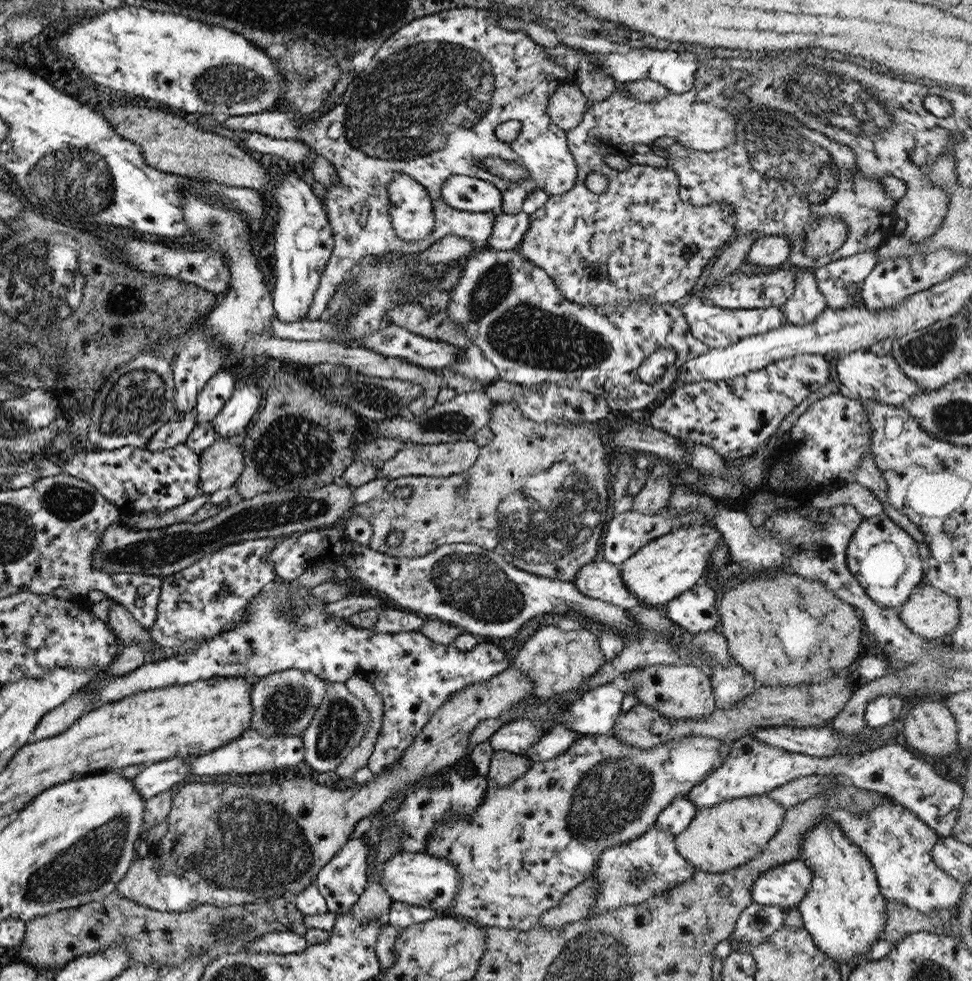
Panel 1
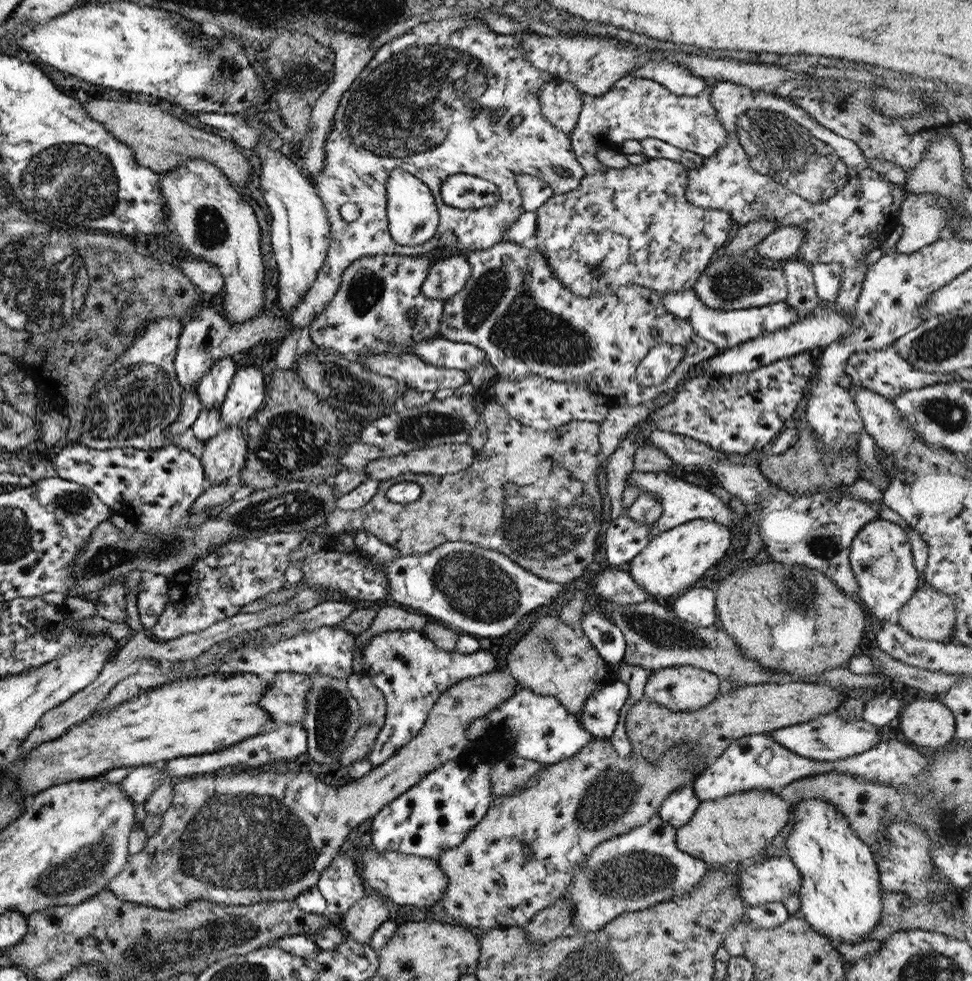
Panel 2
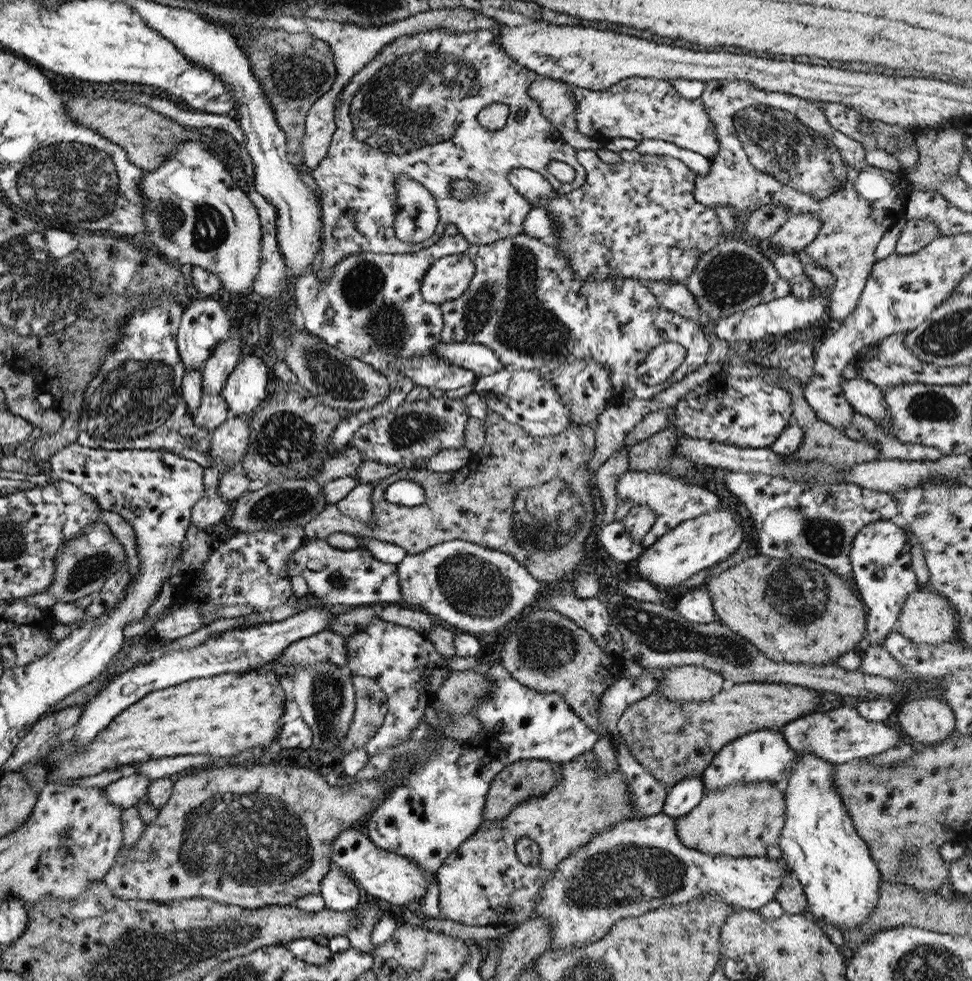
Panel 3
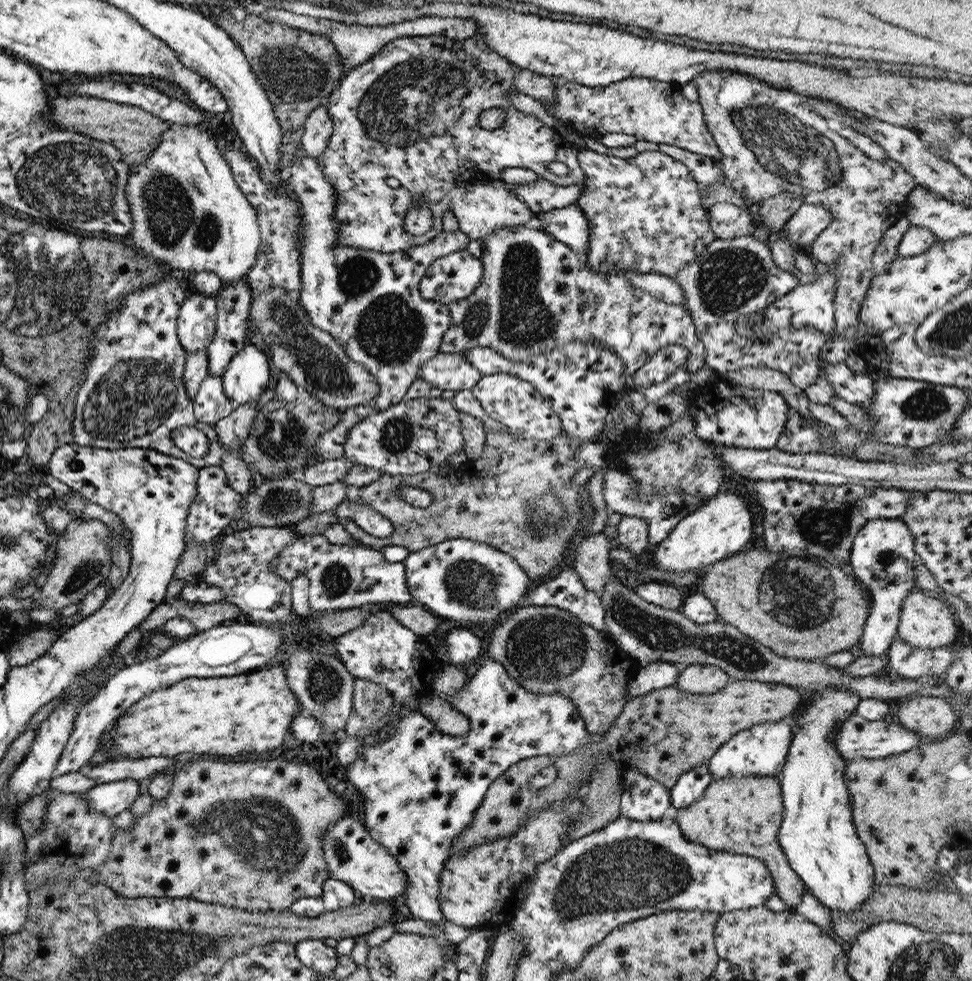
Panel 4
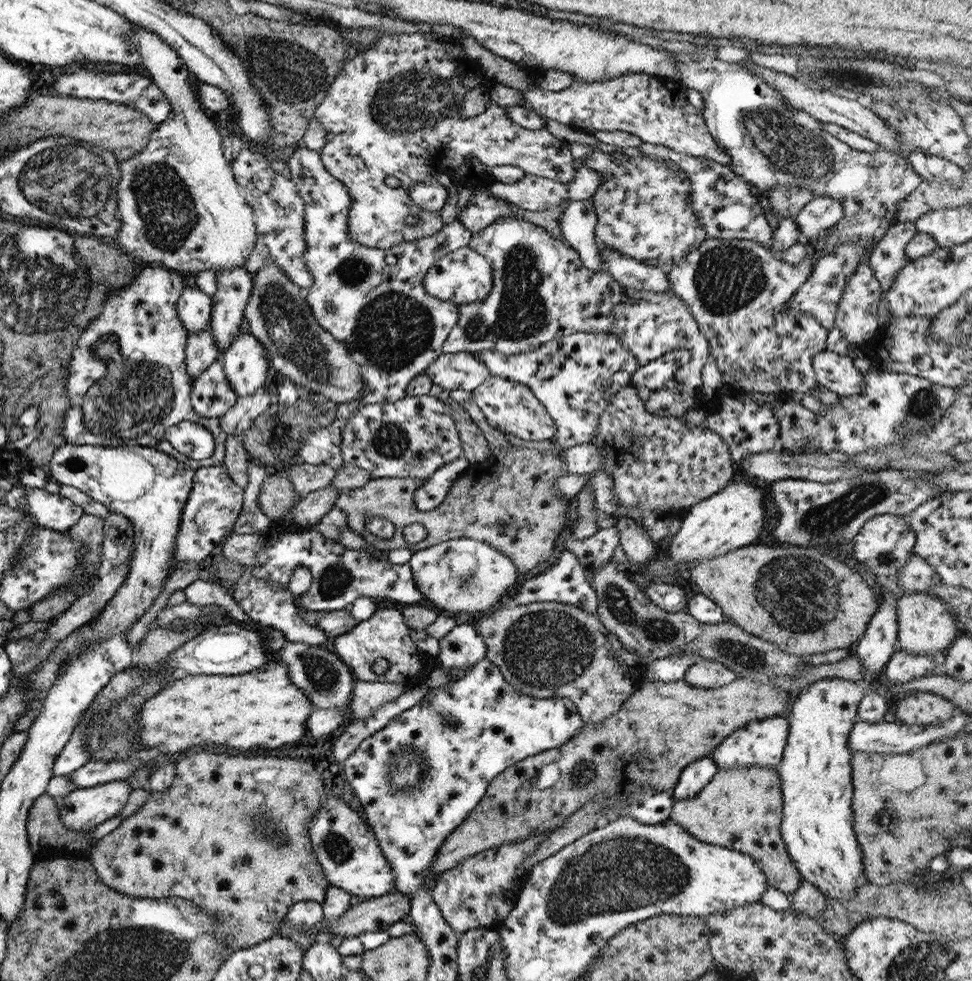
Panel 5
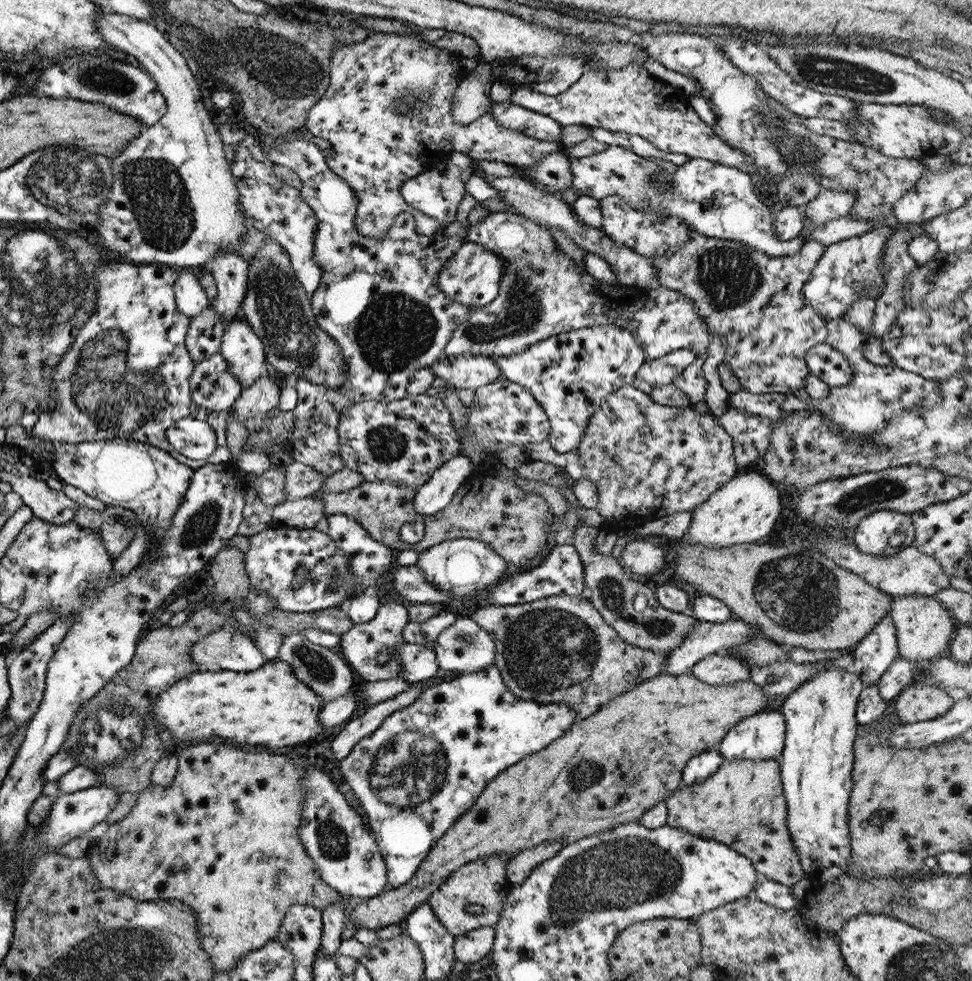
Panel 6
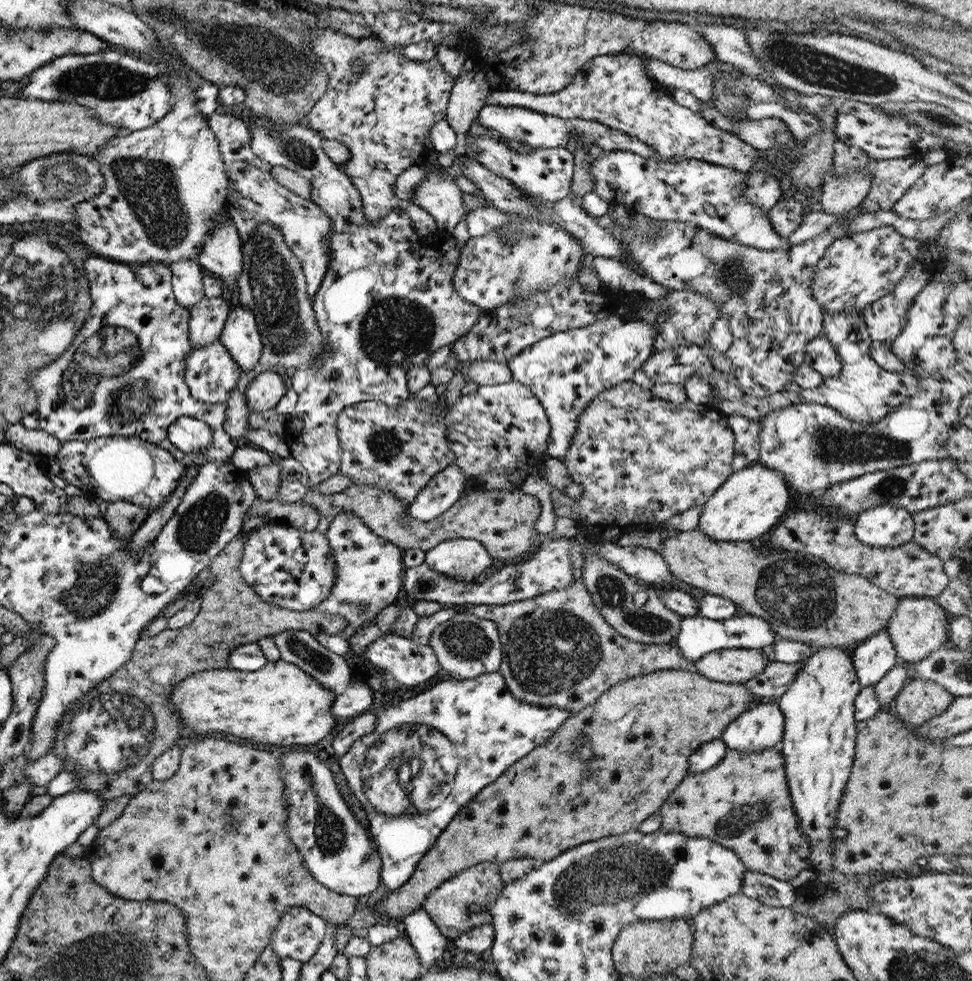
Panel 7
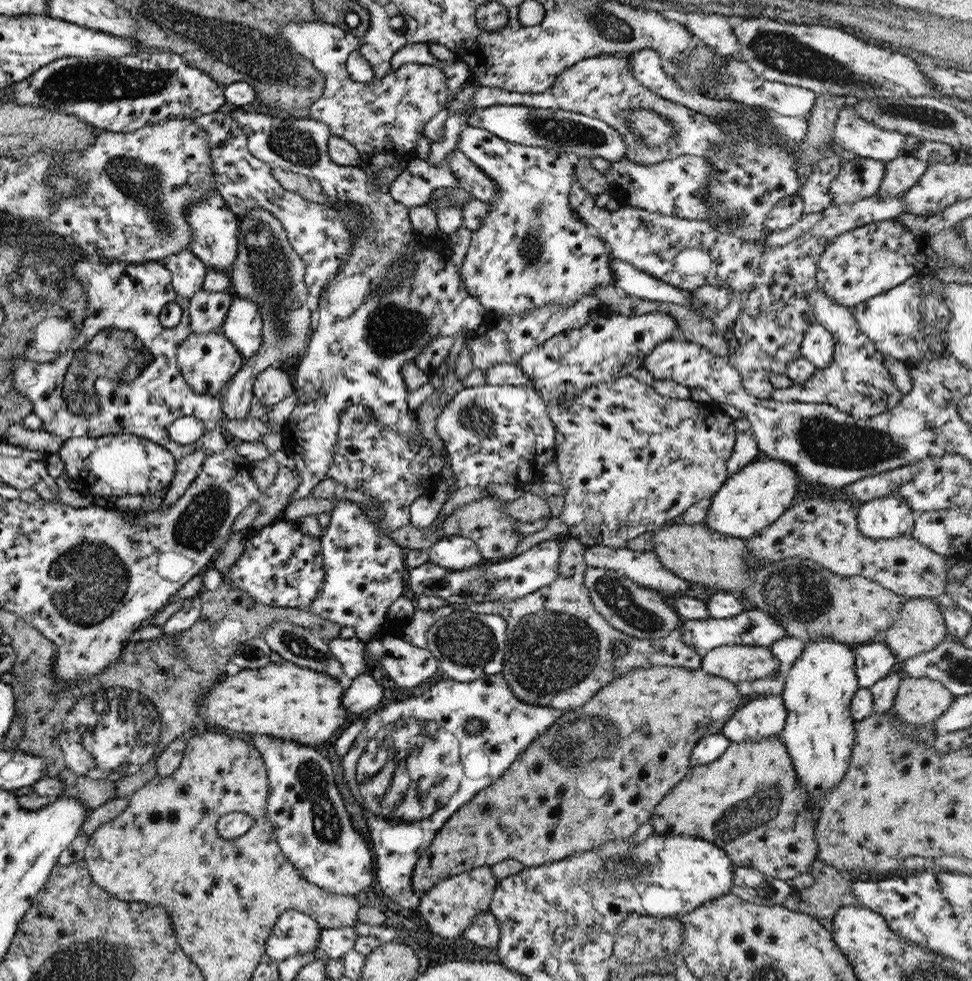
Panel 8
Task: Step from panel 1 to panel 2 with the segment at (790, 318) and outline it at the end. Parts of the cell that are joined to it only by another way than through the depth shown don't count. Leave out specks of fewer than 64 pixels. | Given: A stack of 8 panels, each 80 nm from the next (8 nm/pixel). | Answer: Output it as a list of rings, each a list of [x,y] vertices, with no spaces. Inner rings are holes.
[[[796,259],[783,260],[781,272],[786,281],[787,296],[785,302],[796,314],[808,314],[818,306],[819,298],[814,289],[814,280],[810,267],[802,261]]]

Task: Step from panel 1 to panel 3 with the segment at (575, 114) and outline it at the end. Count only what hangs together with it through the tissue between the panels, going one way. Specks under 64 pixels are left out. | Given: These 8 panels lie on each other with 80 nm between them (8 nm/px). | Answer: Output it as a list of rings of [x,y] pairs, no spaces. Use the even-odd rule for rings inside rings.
[[[538,76],[527,89],[527,94],[538,104],[540,113],[547,122],[551,124],[560,134],[565,142],[569,143],[575,150],[599,148],[599,143],[594,139],[587,139],[583,134],[577,132],[574,117],[574,98],[570,88],[562,81]]]

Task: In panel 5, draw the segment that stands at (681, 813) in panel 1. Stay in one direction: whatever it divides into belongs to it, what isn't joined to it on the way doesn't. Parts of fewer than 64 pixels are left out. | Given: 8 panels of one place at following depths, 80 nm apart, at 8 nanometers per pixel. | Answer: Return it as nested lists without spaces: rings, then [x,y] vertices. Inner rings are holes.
[[[711,756],[694,760],[680,772],[679,778],[670,792],[671,797],[685,800],[694,796],[694,793],[701,790],[717,771],[718,767],[712,761]]]

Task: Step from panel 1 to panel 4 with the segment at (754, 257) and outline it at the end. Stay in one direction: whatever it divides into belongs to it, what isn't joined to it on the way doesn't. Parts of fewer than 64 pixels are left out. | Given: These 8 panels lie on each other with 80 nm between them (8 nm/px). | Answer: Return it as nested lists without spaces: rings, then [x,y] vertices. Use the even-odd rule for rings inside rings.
[[[802,204],[787,219],[780,232],[793,248],[806,248],[829,224],[830,212],[823,204]]]

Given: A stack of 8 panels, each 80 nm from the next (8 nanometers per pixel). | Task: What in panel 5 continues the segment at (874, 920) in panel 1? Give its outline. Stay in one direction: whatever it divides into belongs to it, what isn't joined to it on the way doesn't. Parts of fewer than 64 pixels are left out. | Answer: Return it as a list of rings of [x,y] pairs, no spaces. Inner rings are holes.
[[[822,678],[809,683],[807,691],[801,691],[788,704],[785,714],[788,720],[788,735],[780,763],[775,768],[780,778],[782,792],[782,817],[780,835],[792,860],[792,865],[802,880],[813,884],[821,894],[829,898],[850,898],[857,884],[863,881],[862,854],[852,829],[852,782],[850,758],[846,740],[851,725],[855,722],[859,701],[865,693],[865,681],[844,678]]]

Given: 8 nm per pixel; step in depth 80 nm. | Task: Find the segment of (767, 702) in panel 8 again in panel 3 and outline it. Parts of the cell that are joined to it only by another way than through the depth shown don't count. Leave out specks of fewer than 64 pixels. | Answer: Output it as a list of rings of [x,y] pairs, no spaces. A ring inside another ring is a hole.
[[[763,728],[747,732],[730,740],[722,746],[719,752],[700,774],[704,792],[714,788],[723,788],[737,781],[740,782],[769,782],[775,785],[779,792],[785,792],[786,780],[794,771],[796,758],[793,751],[781,736],[781,728]]]

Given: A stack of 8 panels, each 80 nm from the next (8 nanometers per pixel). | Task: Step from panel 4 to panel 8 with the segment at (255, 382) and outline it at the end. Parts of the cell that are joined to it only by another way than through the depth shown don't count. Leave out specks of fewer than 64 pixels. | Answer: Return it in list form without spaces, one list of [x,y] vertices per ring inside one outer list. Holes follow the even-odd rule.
[[[236,297],[233,300],[228,306],[227,314],[219,329],[223,336],[237,349],[243,361],[252,358],[261,346],[261,315],[257,305],[246,298]]]

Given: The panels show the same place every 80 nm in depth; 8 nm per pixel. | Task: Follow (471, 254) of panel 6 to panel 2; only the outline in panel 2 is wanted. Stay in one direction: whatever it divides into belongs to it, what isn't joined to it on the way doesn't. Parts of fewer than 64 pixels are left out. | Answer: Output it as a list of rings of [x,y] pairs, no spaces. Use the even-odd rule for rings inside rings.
[[[464,253],[443,256],[429,266],[428,274],[420,286],[425,298],[444,301],[464,287],[471,267]]]

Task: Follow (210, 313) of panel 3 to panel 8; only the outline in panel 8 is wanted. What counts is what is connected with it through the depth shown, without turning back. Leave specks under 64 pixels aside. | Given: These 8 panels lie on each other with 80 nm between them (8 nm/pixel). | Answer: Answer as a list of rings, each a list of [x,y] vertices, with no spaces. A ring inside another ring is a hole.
[[[182,250],[177,254],[170,254],[161,262],[171,274],[170,281],[173,290],[179,296],[189,299],[202,286],[207,268],[191,250]]]

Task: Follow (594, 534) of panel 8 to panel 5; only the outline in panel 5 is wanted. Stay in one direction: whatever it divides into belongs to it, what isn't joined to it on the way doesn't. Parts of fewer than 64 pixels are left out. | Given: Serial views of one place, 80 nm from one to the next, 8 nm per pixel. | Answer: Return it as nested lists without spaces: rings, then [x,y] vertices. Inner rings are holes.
[[[634,386],[620,388],[607,403],[603,412],[598,417],[598,425],[593,432],[590,442],[599,448],[599,456],[603,455],[603,460],[599,463],[597,470],[606,471],[611,476],[611,496],[613,502],[621,508],[621,514],[615,514],[617,519],[627,518],[627,510],[661,510],[670,508],[671,510],[684,510],[706,500],[715,492],[723,489],[738,471],[732,461],[728,446],[717,436],[716,432],[704,428],[687,427],[681,416],[657,416],[644,409],[644,401],[636,393]]]

